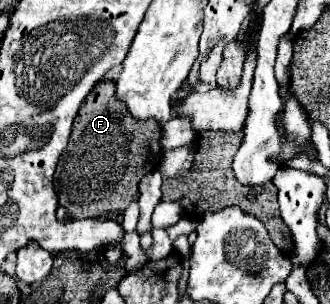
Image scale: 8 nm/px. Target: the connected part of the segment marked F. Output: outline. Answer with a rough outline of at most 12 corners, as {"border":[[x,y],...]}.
{"border":[[100,81],[54,173],[72,219],[122,213],[160,165],[156,121]]}

